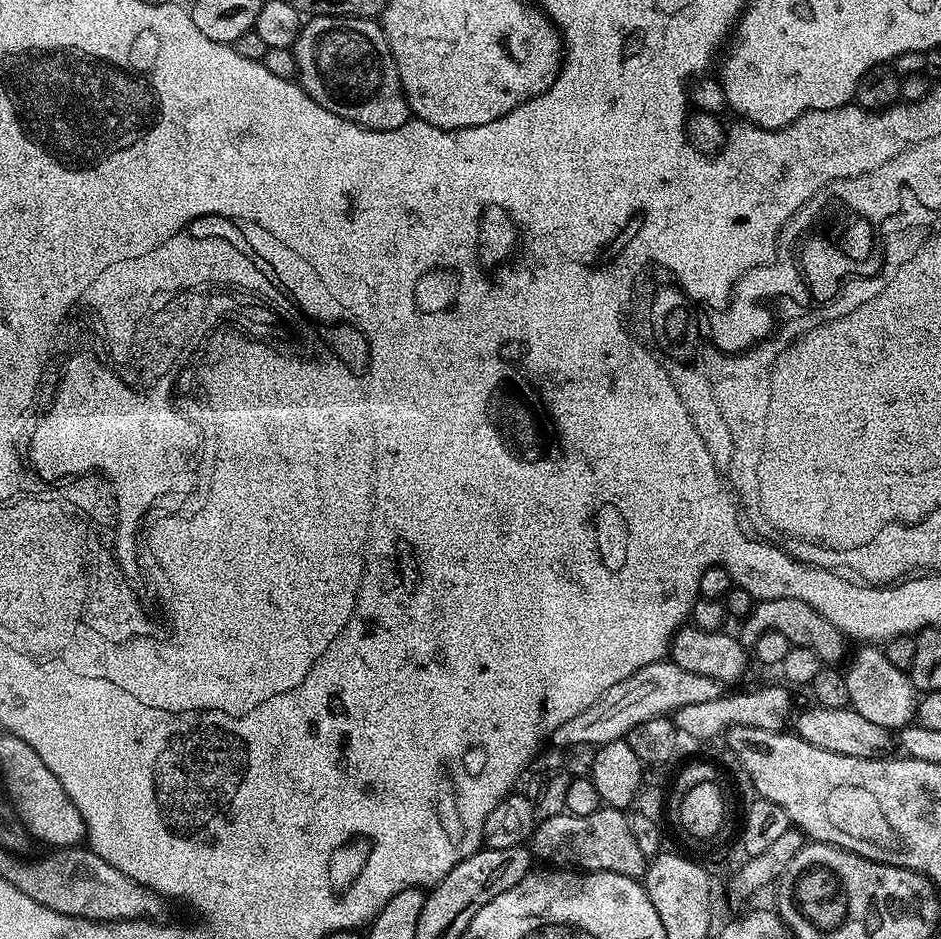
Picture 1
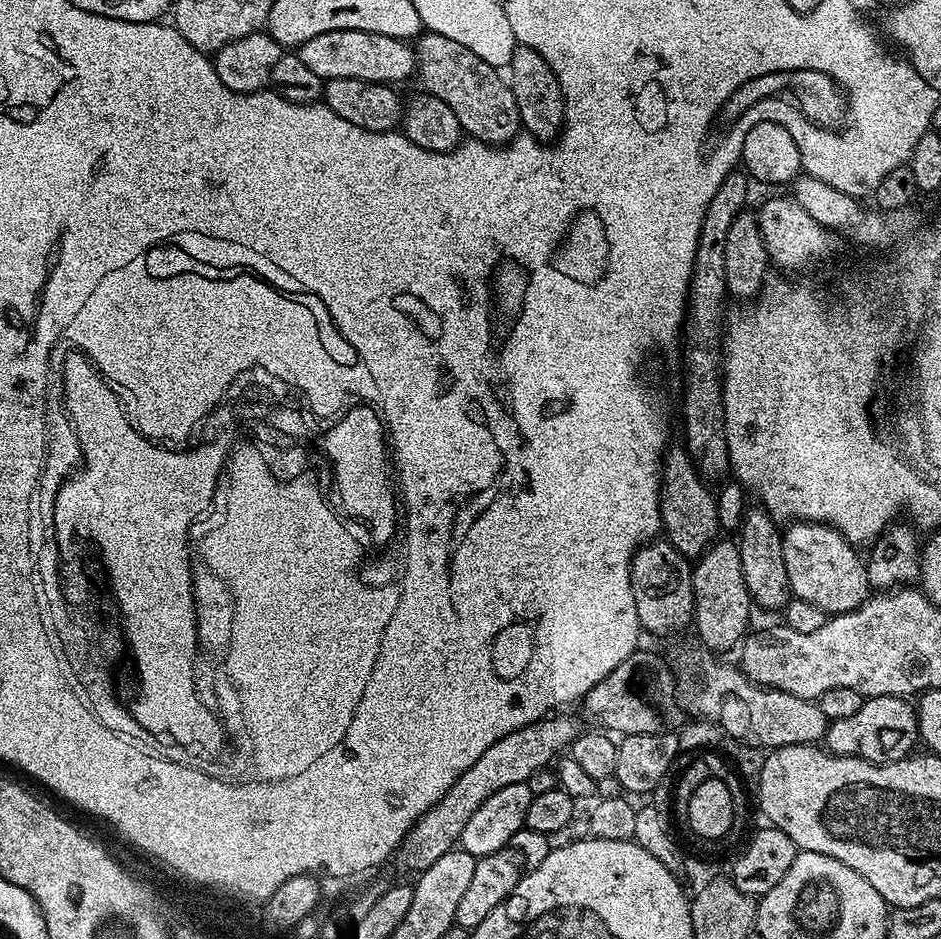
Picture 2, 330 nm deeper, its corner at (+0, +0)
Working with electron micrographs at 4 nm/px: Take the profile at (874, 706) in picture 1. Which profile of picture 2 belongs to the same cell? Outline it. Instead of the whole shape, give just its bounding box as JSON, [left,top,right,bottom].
[783,522,870,614]

